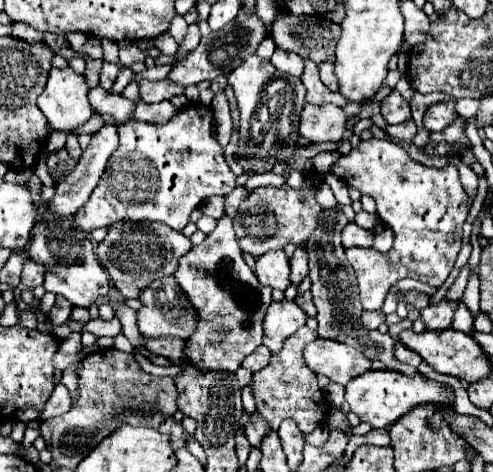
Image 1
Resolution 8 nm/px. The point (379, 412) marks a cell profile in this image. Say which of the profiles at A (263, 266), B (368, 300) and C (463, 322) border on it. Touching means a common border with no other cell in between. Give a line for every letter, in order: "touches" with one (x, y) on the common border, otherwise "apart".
A: apart
B: apart
C: apart

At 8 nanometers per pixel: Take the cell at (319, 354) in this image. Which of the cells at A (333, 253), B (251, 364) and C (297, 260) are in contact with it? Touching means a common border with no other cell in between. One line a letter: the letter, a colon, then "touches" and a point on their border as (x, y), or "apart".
A: touches (348, 345)
B: apart
C: apart

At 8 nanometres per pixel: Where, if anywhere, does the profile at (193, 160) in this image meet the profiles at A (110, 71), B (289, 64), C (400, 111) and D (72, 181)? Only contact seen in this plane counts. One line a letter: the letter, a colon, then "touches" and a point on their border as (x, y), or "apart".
A: apart
B: apart
C: apart
D: touches (102, 174)

